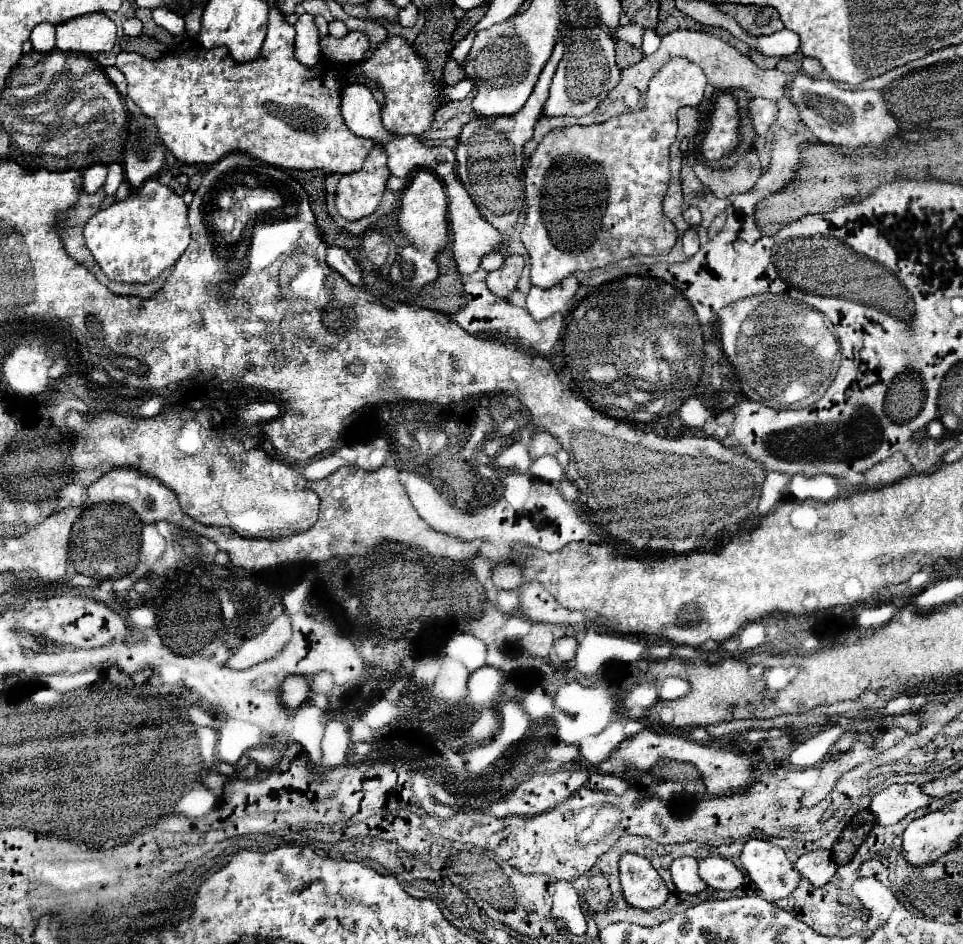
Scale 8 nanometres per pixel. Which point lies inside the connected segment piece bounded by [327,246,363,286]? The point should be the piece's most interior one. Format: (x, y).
(339, 259)

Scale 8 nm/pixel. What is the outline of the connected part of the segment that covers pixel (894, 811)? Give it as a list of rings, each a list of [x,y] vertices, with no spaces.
[[[893,784],[871,798],[871,812],[877,816],[877,824],[891,826],[907,814],[925,808],[929,800],[917,784]]]

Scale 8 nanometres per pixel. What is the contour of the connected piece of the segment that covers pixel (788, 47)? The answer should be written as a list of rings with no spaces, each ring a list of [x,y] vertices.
[[[779,30],[771,36],[757,38],[755,48],[765,56],[789,56],[799,48],[799,36],[789,30]]]

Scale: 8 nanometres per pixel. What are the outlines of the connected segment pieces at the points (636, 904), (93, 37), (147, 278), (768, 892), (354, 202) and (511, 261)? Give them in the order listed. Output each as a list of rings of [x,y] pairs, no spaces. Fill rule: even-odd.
[[[623,854],[619,862],[621,890],[629,906],[639,910],[661,908],[669,890],[651,862],[639,854]]]
[[[85,14],[57,26],[57,48],[65,52],[109,52],[115,44],[115,24],[103,14]]]
[[[157,178],[147,180],[125,200],[91,216],[83,228],[85,246],[111,282],[149,284],[179,260],[189,244],[187,204]]]
[[[751,838],[751,840],[745,844],[743,852],[741,852],[741,862],[743,862],[749,878],[751,878],[751,880],[757,884],[757,888],[761,890],[761,896],[763,896],[765,900],[771,900],[771,902],[789,896],[789,894],[797,888],[797,884],[799,884],[799,880],[801,880],[801,874],[793,868],[793,864],[791,864],[791,860],[787,858],[785,850],[783,850],[781,846],[775,846],[773,842],[767,842],[767,840]]]
[[[381,146],[371,148],[363,168],[353,174],[341,176],[335,190],[335,208],[349,220],[361,220],[377,212],[387,180],[391,172],[387,168],[387,154]]]
[[[517,254],[505,258],[505,262],[499,270],[489,272],[489,276],[487,276],[489,290],[499,298],[509,298],[515,292],[515,284],[523,272],[523,266],[525,266],[525,262]]]

